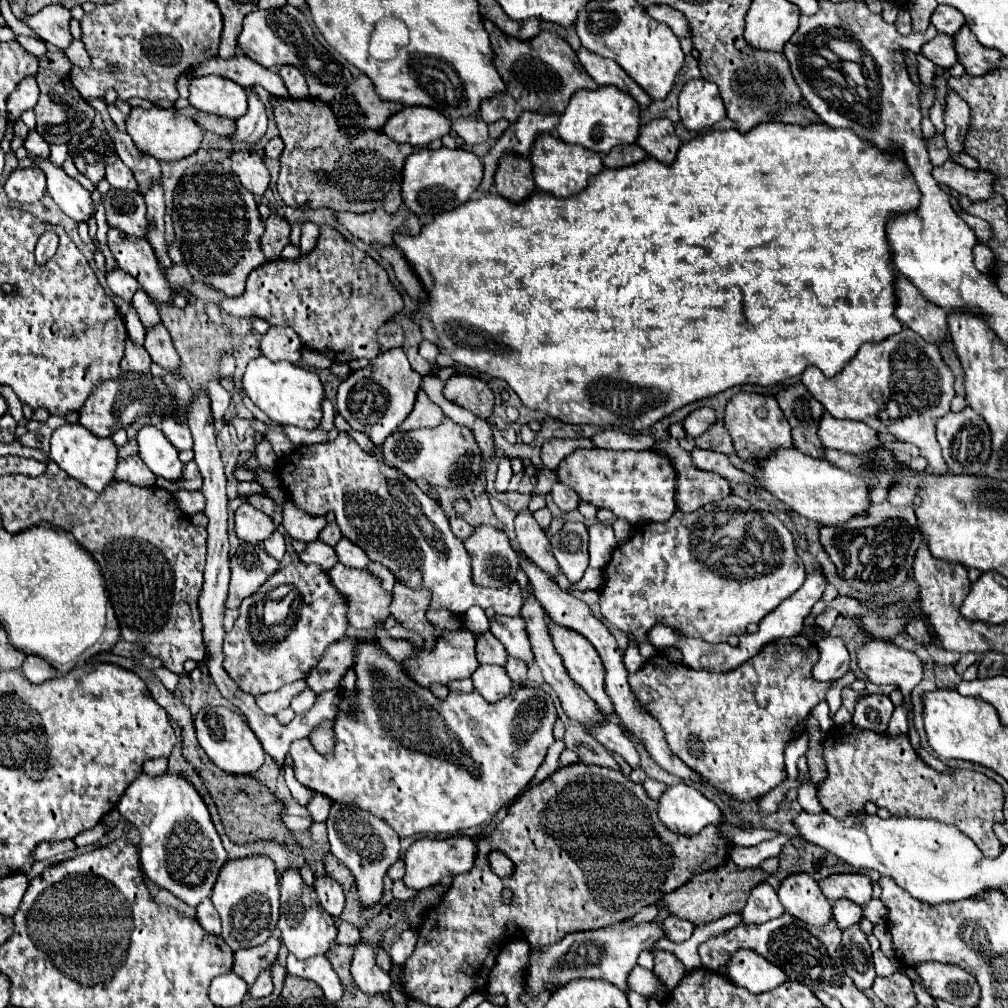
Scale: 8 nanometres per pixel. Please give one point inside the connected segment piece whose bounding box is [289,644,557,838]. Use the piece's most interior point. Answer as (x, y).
(425, 766)

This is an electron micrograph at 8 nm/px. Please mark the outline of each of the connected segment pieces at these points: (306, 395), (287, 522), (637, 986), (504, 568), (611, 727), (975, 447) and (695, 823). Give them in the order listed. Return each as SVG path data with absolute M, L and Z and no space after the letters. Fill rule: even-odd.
M265 356L253 358L243 376L243 390L255 406L259 406L271 420L279 424L293 424L299 428L317 428L321 422L323 386L311 368L301 368L291 362L271 362Z
M287 496L287 504L283 508L283 526L285 532L293 540L303 540L303 542L315 542L319 532L325 528L325 518L323 516L309 516L307 512L301 512L299 508L293 508L293 502Z
M635 966L629 972L629 976L627 976L627 988L633 990L633 992L645 992L645 994L661 992L659 980L651 974L651 970L645 970L641 966Z
M479 526L473 540L465 540L465 548L473 560L473 580L479 586L503 588L515 582L517 554L501 530Z
M605 722L597 728L591 728L589 730L591 736L595 736L603 746L607 746L611 752L617 752L631 768L639 768L641 764L641 758L639 758L639 752L635 750L633 742L623 734L621 726L615 724L615 722Z
M971 408L949 412L937 422L937 440L943 450L943 460L953 474L981 474L991 456L991 430L987 422Z
M671 786L659 800L661 822L679 834L699 834L709 824L719 824L723 812L715 802L705 798L695 786Z

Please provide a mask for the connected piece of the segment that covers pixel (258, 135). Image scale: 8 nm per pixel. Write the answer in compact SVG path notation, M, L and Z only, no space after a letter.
M249 92L249 110L235 120L237 128L235 134L231 136L233 142L245 142L245 144L255 144L263 138L265 130L267 130L267 114L265 114L265 106L263 102Z

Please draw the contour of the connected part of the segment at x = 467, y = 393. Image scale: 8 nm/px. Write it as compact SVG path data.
M455 374L447 380L443 394L449 402L487 420L493 412L493 392L487 382L473 374Z

